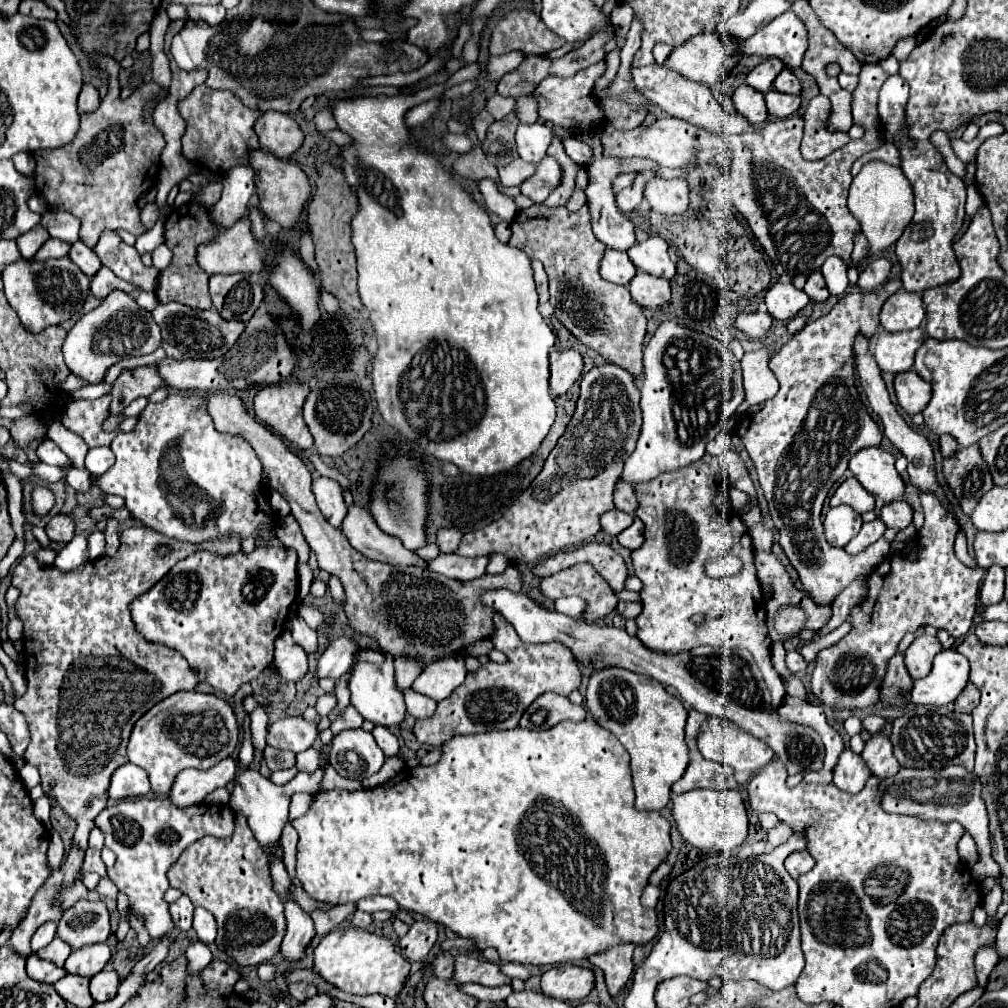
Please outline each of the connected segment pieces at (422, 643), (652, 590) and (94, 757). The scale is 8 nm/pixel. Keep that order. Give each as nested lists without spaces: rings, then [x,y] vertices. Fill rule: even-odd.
[[[230,393],[208,395],[208,411],[218,431],[242,435],[254,447],[264,471],[270,477],[270,487],[288,501],[310,549],[318,557],[320,569],[340,577],[346,591],[346,615],[352,629],[370,635],[378,643],[380,651],[390,651],[394,657],[402,653],[424,657],[424,667],[432,661],[446,659],[458,653],[462,647],[494,633],[494,609],[488,609],[480,603],[482,591],[506,587],[514,593],[522,593],[520,573],[512,565],[500,575],[484,575],[470,583],[462,583],[428,569],[388,565],[362,557],[362,553],[358,553],[346,541],[346,535],[340,529],[334,529],[326,517],[322,517],[312,493],[312,475],[306,463],[294,455],[278,435],[258,423],[244,409],[240,397]]]
[[[704,453],[702,459],[694,461],[694,465],[686,465],[682,469],[676,469],[674,473],[660,473],[654,481],[634,485],[634,491],[638,499],[636,517],[646,525],[642,547],[638,551],[632,551],[634,573],[642,581],[642,589],[640,589],[642,613],[636,617],[638,639],[654,651],[680,653],[700,645],[722,647],[726,639],[724,631],[730,631],[730,633],[746,631],[746,649],[756,659],[764,675],[764,681],[772,693],[772,709],[778,709],[786,691],[784,691],[784,683],[780,675],[774,671],[770,663],[770,637],[766,629],[766,599],[762,595],[762,587],[758,583],[756,569],[754,569],[752,539],[742,521],[742,515],[730,505],[728,483],[724,491],[724,473],[722,473],[722,465],[718,457]],[[694,613],[706,615],[706,621],[702,625],[690,623],[690,617]]]
[[[126,529],[120,535],[120,547],[114,557],[98,557],[92,563],[80,565],[70,573],[62,573],[54,565],[40,565],[36,553],[22,557],[12,573],[12,585],[20,589],[20,597],[14,603],[16,615],[24,623],[24,663],[26,663],[26,693],[14,703],[24,713],[32,741],[24,753],[24,761],[40,769],[42,789],[48,797],[54,797],[60,807],[78,823],[74,843],[86,853],[90,829],[94,829],[94,817],[106,807],[108,785],[112,773],[128,763],[126,745],[132,733],[132,725],[158,701],[170,697],[182,689],[196,689],[200,685],[198,673],[190,663],[166,645],[146,641],[134,627],[130,617],[130,603],[152,589],[178,561],[194,553],[196,549],[210,549],[220,555],[232,555],[241,549],[241,537],[231,533],[215,541],[190,545],[186,541],[174,541],[154,533],[154,529]],[[168,543],[172,553],[158,557],[156,547]]]

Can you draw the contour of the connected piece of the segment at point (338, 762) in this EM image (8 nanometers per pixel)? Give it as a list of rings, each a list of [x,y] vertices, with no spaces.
[[[344,729],[330,745],[330,765],[346,779],[364,781],[380,771],[386,757],[372,733],[364,729]]]

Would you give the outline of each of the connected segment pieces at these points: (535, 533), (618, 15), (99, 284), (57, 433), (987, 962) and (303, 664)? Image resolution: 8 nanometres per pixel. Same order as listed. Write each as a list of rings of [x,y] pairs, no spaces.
[[[602,365],[594,367],[580,379],[580,399],[574,411],[572,421],[568,423],[564,435],[558,439],[556,447],[546,459],[544,469],[538,473],[538,477],[530,483],[530,489],[526,489],[516,503],[502,515],[500,521],[494,521],[492,525],[466,533],[454,551],[462,557],[480,557],[490,553],[502,553],[512,563],[538,563],[542,557],[556,553],[560,549],[568,549],[574,545],[582,545],[586,539],[592,539],[600,531],[598,517],[610,509],[614,509],[612,493],[614,485],[620,479],[622,467],[626,457],[636,447],[638,435],[642,425],[642,413],[640,413],[640,391],[634,385],[634,379],[628,371],[624,371],[618,365]]]
[[[616,5],[612,15],[610,15],[610,21],[612,21],[612,27],[616,29],[616,47],[620,49],[626,41],[626,33],[630,29],[630,23],[632,23],[632,9],[628,5]]]
[[[102,267],[102,269],[96,273],[96,277],[92,279],[92,283],[90,283],[92,295],[104,299],[104,297],[106,297],[110,291],[114,291],[114,289],[120,289],[120,291],[124,291],[124,293],[134,293],[134,291],[136,291],[134,285],[118,279],[114,273],[110,273],[110,269]]]
[[[62,423],[50,427],[48,429],[48,437],[70,457],[70,461],[74,463],[74,467],[84,469],[85,457],[89,447],[82,437],[66,431],[66,427]]]
[[[984,947],[976,953],[976,975],[978,975],[978,985],[982,989],[986,989],[986,981],[996,963],[998,963],[998,955],[994,947]]]
[[[284,631],[276,641],[274,665],[278,667],[282,679],[298,683],[308,673],[308,653],[294,643],[290,631]]]

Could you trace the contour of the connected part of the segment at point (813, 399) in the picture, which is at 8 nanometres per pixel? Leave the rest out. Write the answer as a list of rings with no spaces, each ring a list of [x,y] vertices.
[[[888,279],[880,289],[848,293],[834,305],[834,309],[828,315],[822,315],[806,323],[806,327],[798,335],[794,335],[770,357],[768,365],[780,383],[780,391],[756,409],[748,409],[744,415],[740,415],[740,421],[736,425],[736,435],[742,439],[756,467],[758,481],[768,501],[772,521],[780,531],[780,547],[798,571],[804,591],[808,591],[820,605],[830,605],[844,587],[848,587],[860,575],[871,574],[873,566],[876,569],[882,559],[890,553],[890,541],[886,541],[884,537],[880,537],[874,545],[856,555],[846,553],[843,548],[828,545],[828,541],[824,539],[822,519],[816,515],[816,509],[822,509],[828,491],[848,469],[848,459],[864,447],[880,445],[882,433],[878,429],[878,423],[870,417],[856,387],[858,377],[854,361],[854,339],[858,333],[862,333],[866,339],[874,337],[880,325],[878,313],[884,301],[892,293],[900,291],[900,287],[900,279]]]

